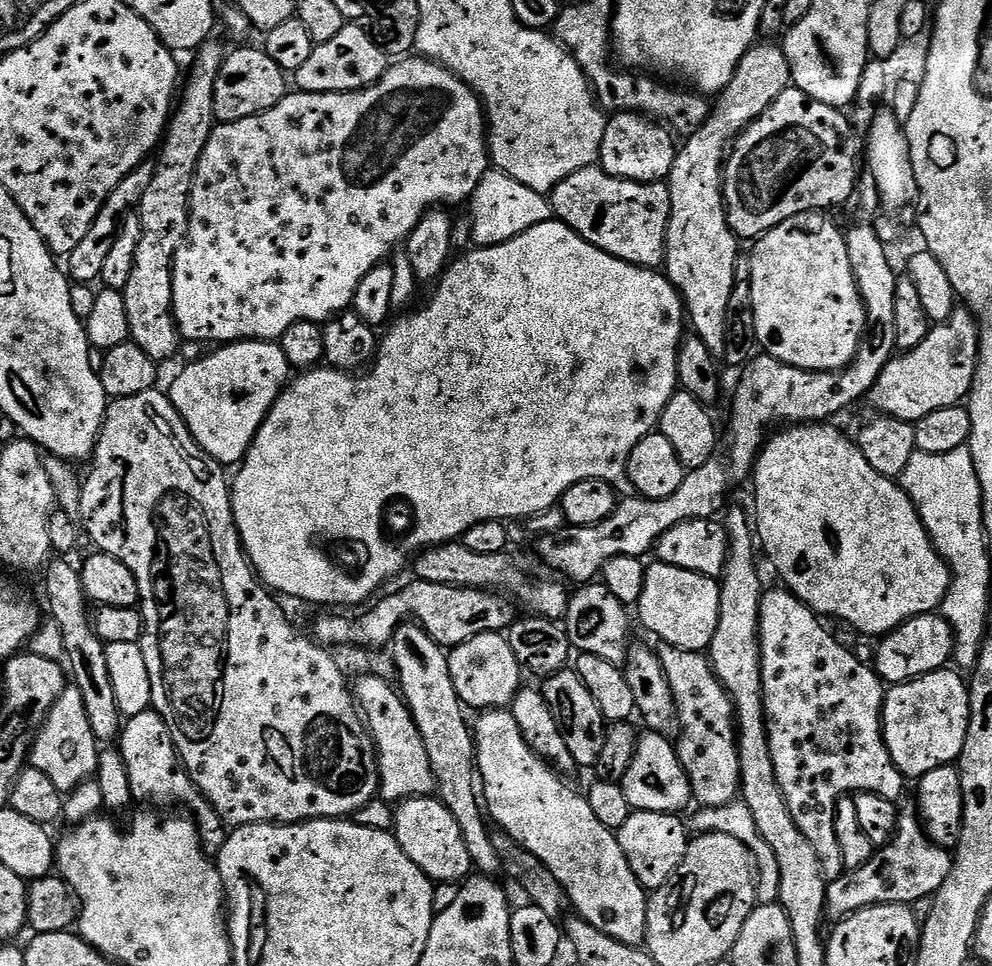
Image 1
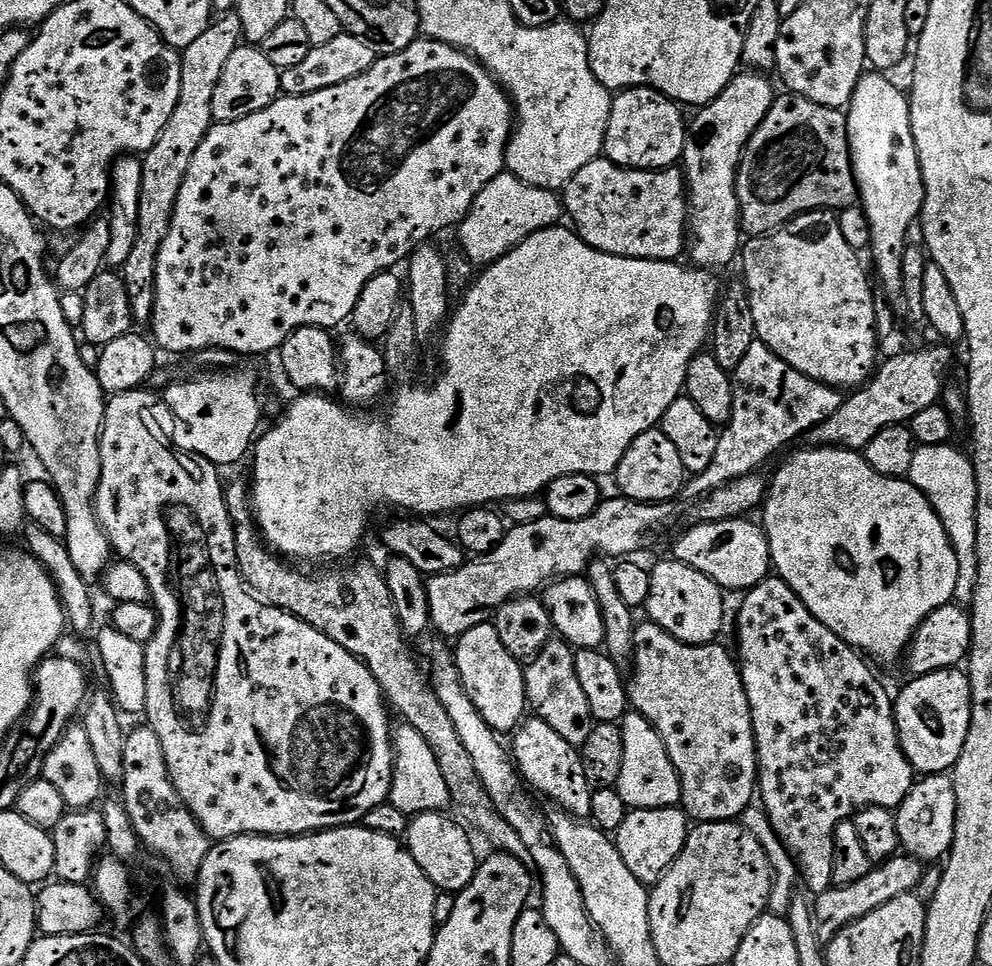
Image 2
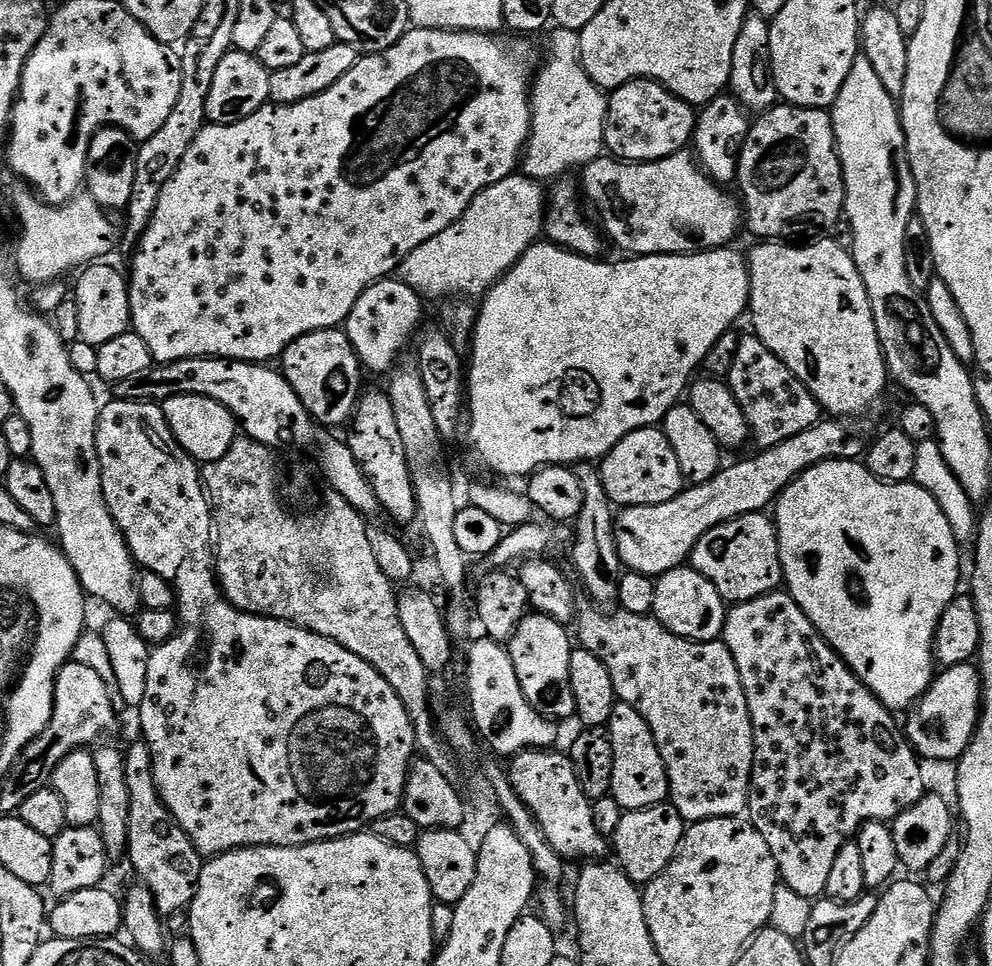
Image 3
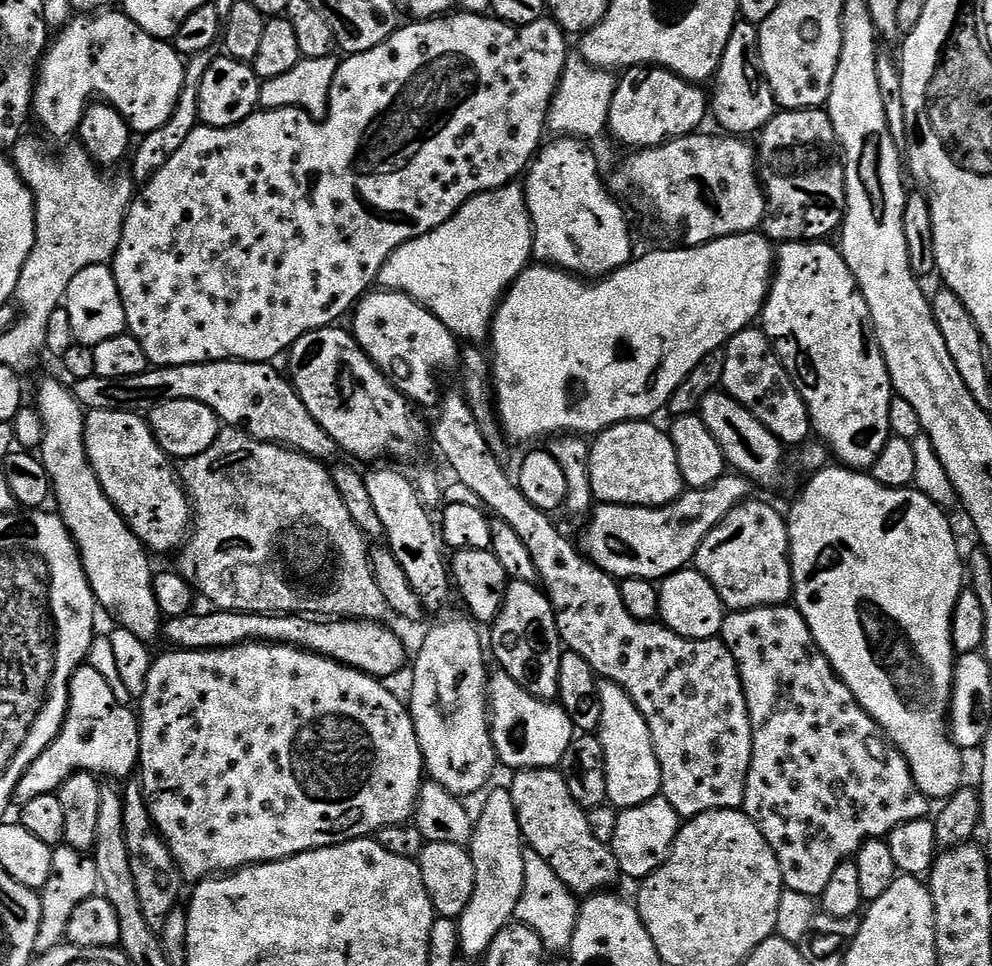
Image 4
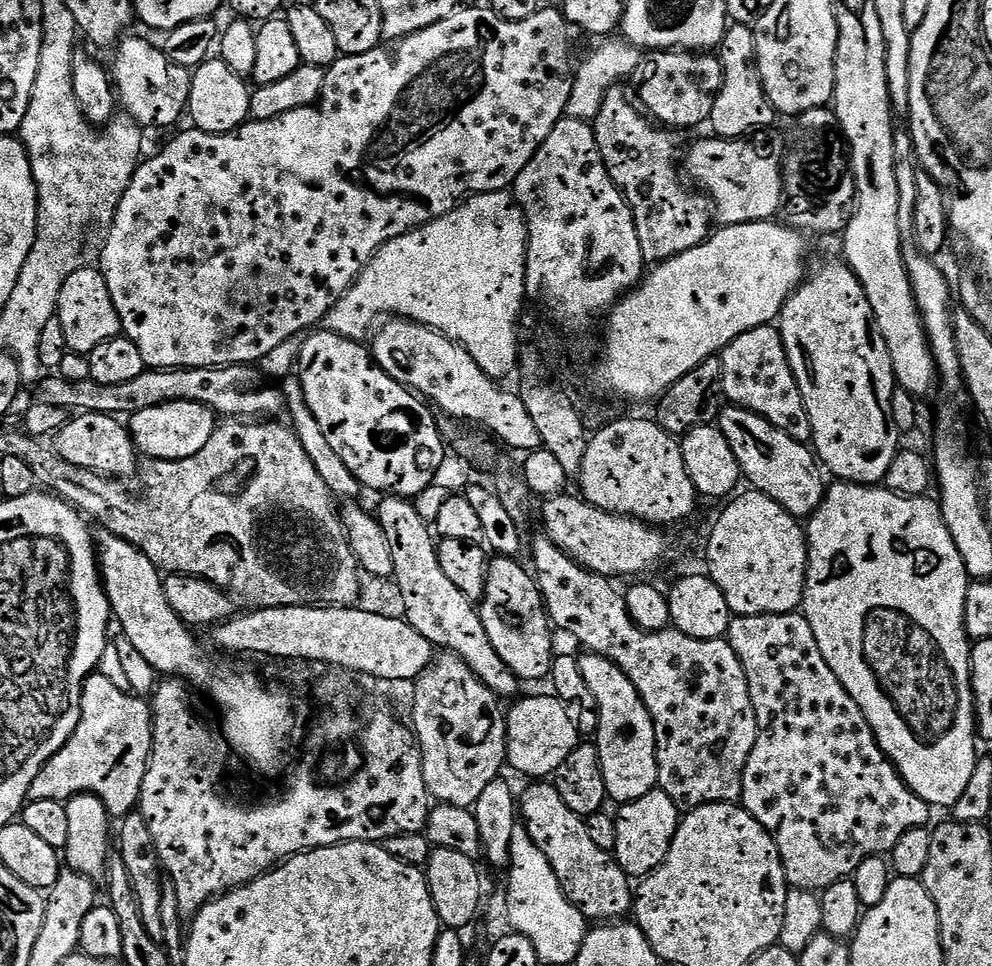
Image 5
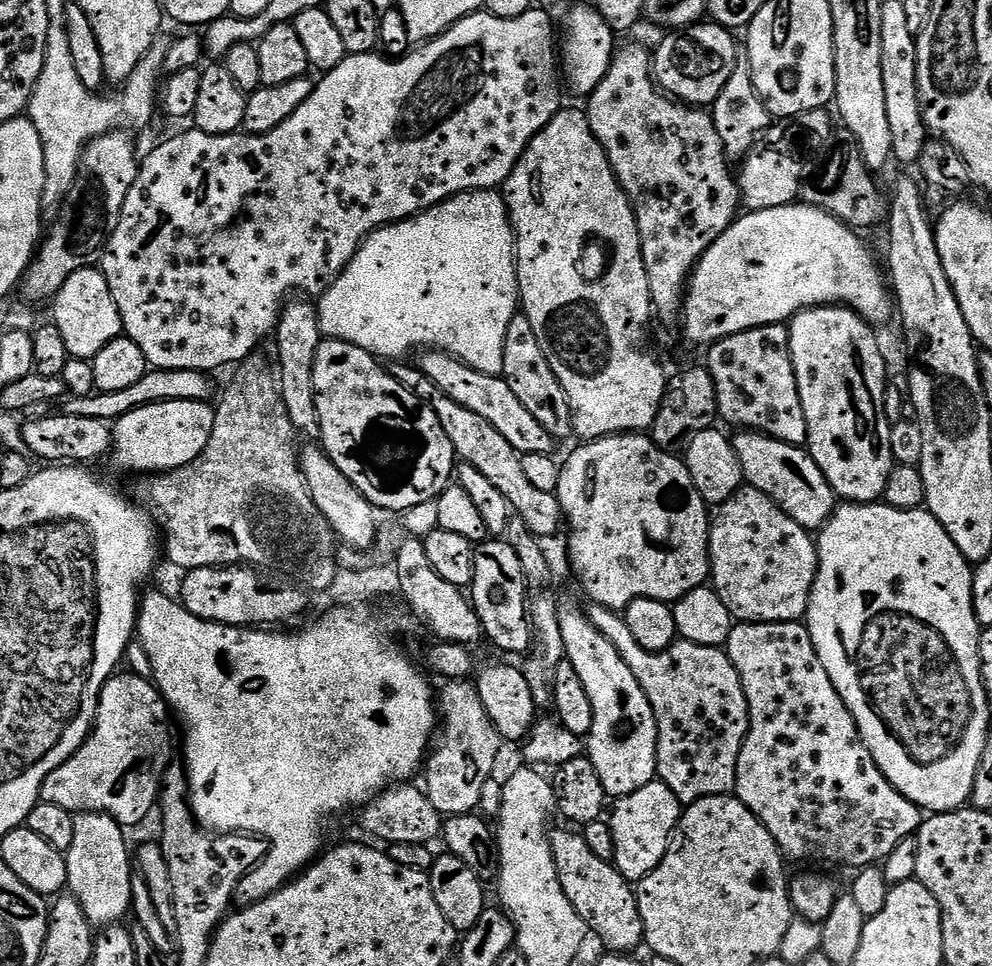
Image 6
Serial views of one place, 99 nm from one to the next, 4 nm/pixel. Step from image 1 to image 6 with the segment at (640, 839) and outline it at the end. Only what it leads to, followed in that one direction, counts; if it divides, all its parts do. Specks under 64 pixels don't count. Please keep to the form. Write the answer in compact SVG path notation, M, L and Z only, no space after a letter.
M653 782L634 790L634 794L621 796L615 801L616 809L610 812L614 834L614 863L616 869L630 882L645 880L662 862L680 821L682 805L665 784Z

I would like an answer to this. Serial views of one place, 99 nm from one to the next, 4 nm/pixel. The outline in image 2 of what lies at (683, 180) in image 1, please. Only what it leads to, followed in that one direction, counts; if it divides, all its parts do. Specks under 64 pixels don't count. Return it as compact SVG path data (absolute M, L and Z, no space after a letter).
M751 70L743 74L737 74L732 81L708 104L699 109L696 117L691 117L687 125L688 137L684 143L684 159L682 171L686 185L686 195L690 209L690 252L692 248L691 263L695 267L705 270L717 270L724 268L732 259L737 259L742 248L742 225L740 222L740 203L738 202L738 190L736 179L740 169L740 160L744 157L744 147L750 142L750 138L756 135L758 126L766 118L766 114L772 108L774 91L767 75L757 74Z

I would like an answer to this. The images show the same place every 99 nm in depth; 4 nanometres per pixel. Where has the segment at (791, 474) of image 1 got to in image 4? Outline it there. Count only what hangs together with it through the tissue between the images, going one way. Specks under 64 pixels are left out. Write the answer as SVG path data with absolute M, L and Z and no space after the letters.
M829 466L820 472L811 473L808 485L800 492L800 497L786 512L788 522L788 554L792 561L792 590L794 607L810 626L814 642L822 654L832 664L832 669L842 678L842 682L854 694L854 698L874 718L877 726L884 731L892 745L903 754L912 771L916 788L929 801L943 802L958 791L965 783L964 760L961 749L956 747L950 735L950 713L952 711L952 683L956 677L958 653L952 646L952 615L960 593L966 588L966 564L960 561L960 548L952 533L948 516L924 492L911 488L887 488L877 482L871 474L843 466Z

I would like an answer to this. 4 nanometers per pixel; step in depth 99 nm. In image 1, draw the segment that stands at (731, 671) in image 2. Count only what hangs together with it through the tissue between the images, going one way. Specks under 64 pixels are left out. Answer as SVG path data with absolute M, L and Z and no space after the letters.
M664 644L661 649L658 655L662 670L676 699L678 735L674 747L692 787L693 801L700 808L733 803L740 796L740 745L732 699L714 674L712 661L704 652L682 650L669 644Z

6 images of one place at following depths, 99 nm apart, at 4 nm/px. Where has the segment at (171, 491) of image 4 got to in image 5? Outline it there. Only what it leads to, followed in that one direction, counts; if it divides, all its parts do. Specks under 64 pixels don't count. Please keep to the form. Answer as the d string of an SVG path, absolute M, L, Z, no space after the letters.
M97 412L73 415L68 423L55 433L54 447L68 464L94 470L99 476L131 477L138 468L138 449L132 440L131 431L126 427L125 421L124 424L122 421L123 419Z

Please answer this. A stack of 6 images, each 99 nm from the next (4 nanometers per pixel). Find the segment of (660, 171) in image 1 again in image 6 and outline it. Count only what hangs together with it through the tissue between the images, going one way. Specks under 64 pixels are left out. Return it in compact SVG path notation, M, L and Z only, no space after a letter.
M715 22L704 23L669 31L652 58L652 75L660 91L689 106L711 106L738 63L735 35Z

